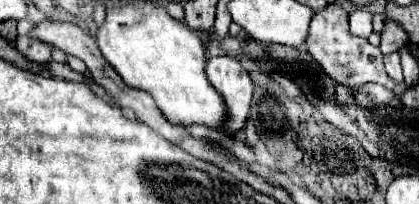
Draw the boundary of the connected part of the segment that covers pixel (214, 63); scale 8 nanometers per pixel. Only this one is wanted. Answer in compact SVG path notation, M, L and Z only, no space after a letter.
M211 56L205 68L209 82L221 92L227 106L227 130L239 132L247 118L253 96L253 80L241 62L233 56Z

